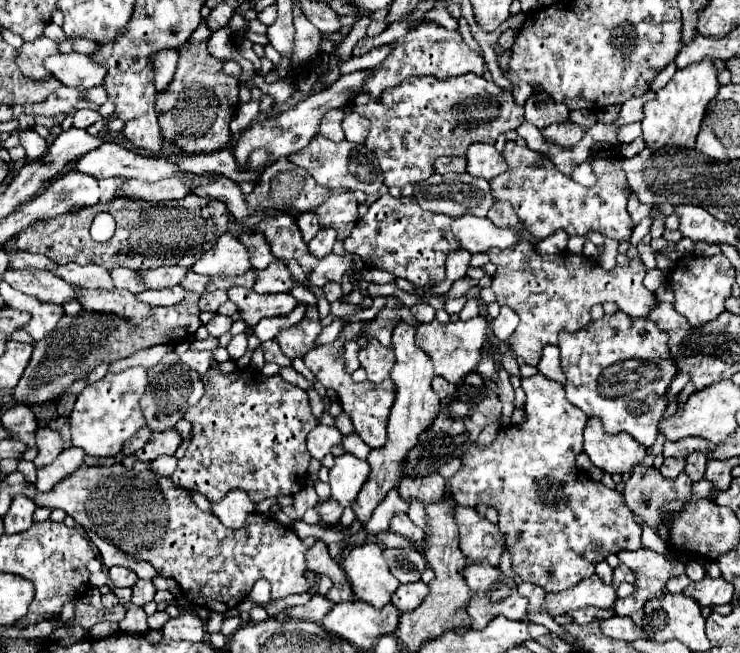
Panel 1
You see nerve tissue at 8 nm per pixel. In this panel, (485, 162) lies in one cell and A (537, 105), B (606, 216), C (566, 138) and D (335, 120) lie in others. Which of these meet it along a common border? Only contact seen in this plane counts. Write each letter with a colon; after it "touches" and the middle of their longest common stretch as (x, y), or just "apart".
A: apart
B: touches (504, 171)
C: apart
D: apart

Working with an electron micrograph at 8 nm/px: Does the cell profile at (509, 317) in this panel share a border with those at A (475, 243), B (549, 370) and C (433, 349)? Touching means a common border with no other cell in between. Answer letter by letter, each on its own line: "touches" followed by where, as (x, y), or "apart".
A: apart
B: apart
C: touches (490, 328)

